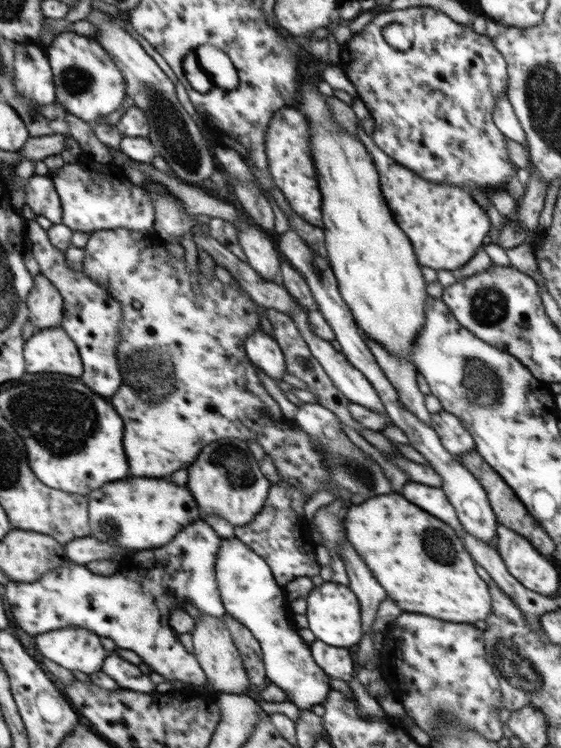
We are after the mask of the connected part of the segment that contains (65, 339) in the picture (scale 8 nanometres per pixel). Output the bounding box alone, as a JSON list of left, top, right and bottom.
[23,326,83,378]

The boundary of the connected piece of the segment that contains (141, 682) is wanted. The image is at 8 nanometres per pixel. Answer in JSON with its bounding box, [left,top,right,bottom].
[101,653,155,693]

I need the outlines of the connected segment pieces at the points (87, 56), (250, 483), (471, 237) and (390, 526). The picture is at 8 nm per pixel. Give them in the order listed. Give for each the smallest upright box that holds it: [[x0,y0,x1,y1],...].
[[46,31,126,125],[188,438,271,526],[363,137,491,270],[343,494,491,624]]

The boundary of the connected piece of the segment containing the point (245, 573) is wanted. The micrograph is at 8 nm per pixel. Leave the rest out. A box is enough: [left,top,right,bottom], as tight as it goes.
[214,536,332,711]

